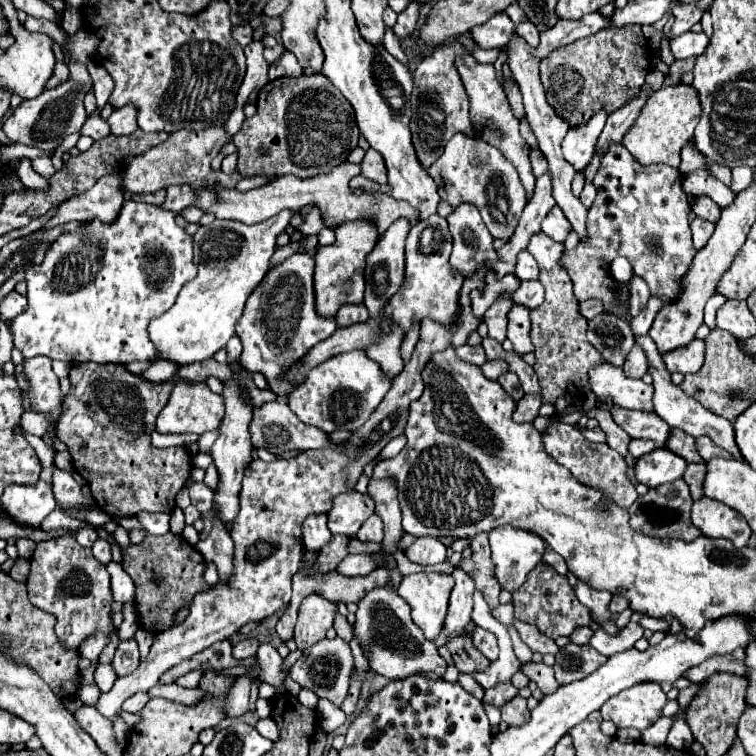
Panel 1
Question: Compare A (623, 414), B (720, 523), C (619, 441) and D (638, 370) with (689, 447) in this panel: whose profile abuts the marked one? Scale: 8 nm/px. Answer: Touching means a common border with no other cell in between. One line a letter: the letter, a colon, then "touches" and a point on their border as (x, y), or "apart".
A: touches (668, 438)
B: apart
C: apart
D: apart

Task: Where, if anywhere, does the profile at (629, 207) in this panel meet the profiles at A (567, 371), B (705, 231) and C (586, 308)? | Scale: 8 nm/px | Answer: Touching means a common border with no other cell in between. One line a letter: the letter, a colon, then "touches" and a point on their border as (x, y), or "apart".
A: touches (570, 277)
B: touches (692, 238)
C: touches (595, 298)

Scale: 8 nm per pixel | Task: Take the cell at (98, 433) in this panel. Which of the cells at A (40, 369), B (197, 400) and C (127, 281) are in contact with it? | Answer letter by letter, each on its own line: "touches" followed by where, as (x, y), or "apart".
A: touches (59, 417)
B: touches (163, 407)
C: touches (98, 363)

